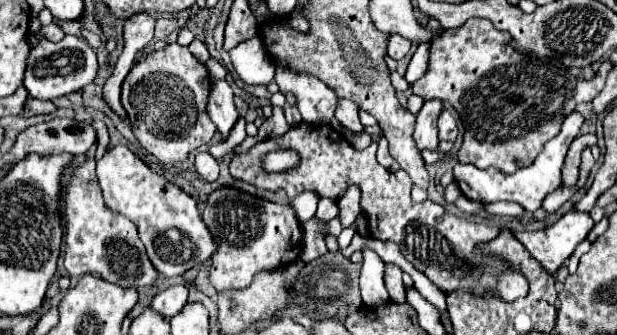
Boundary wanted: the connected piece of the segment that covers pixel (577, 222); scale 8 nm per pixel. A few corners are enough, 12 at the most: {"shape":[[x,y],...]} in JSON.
{"shape":[[568,211],[566,225],[540,231],[512,231],[526,251],[554,273],[594,221]]}

